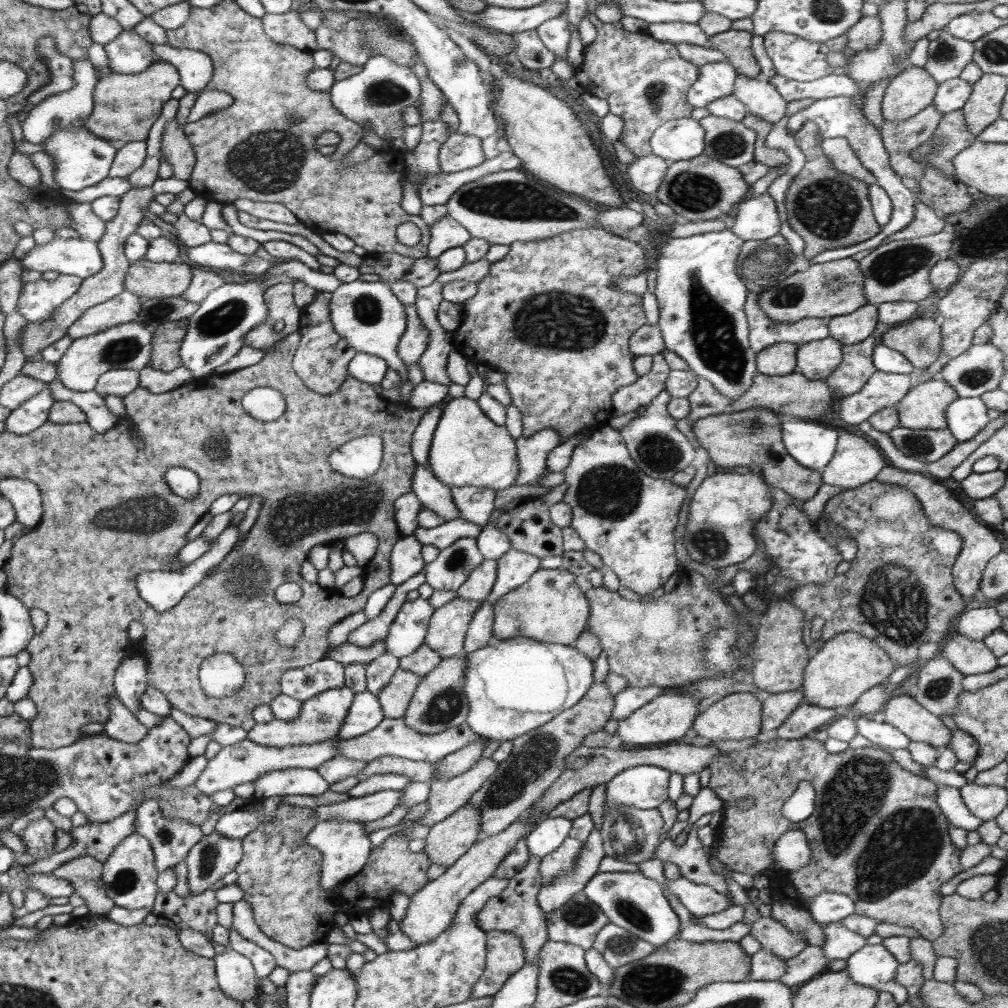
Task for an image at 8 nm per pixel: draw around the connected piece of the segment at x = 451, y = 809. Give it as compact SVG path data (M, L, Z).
M491 758L481 760L468 772L451 780L434 781L430 784L426 813L419 819L420 825L432 827L465 806L476 790L497 770Z

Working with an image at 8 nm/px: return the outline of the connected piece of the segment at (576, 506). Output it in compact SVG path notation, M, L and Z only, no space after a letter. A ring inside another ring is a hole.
M604 425L590 434L588 440L574 447L570 464L563 471L566 475L567 490L562 501L572 508L570 526L584 540L586 549L598 553L606 569L615 572L620 584L638 594L645 595L664 586L666 580L678 568L674 530L678 524L680 506L686 502L686 487L672 479L657 479L644 474L629 456L624 437L616 427Z

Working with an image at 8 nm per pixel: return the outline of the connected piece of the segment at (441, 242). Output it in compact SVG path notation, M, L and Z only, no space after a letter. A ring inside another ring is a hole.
M450 216L440 218L430 227L430 230L431 239L427 246L427 256L430 258L440 256L448 248L464 246L472 238L470 232Z

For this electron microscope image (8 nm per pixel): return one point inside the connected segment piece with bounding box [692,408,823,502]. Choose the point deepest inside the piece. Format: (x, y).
(753, 437)

